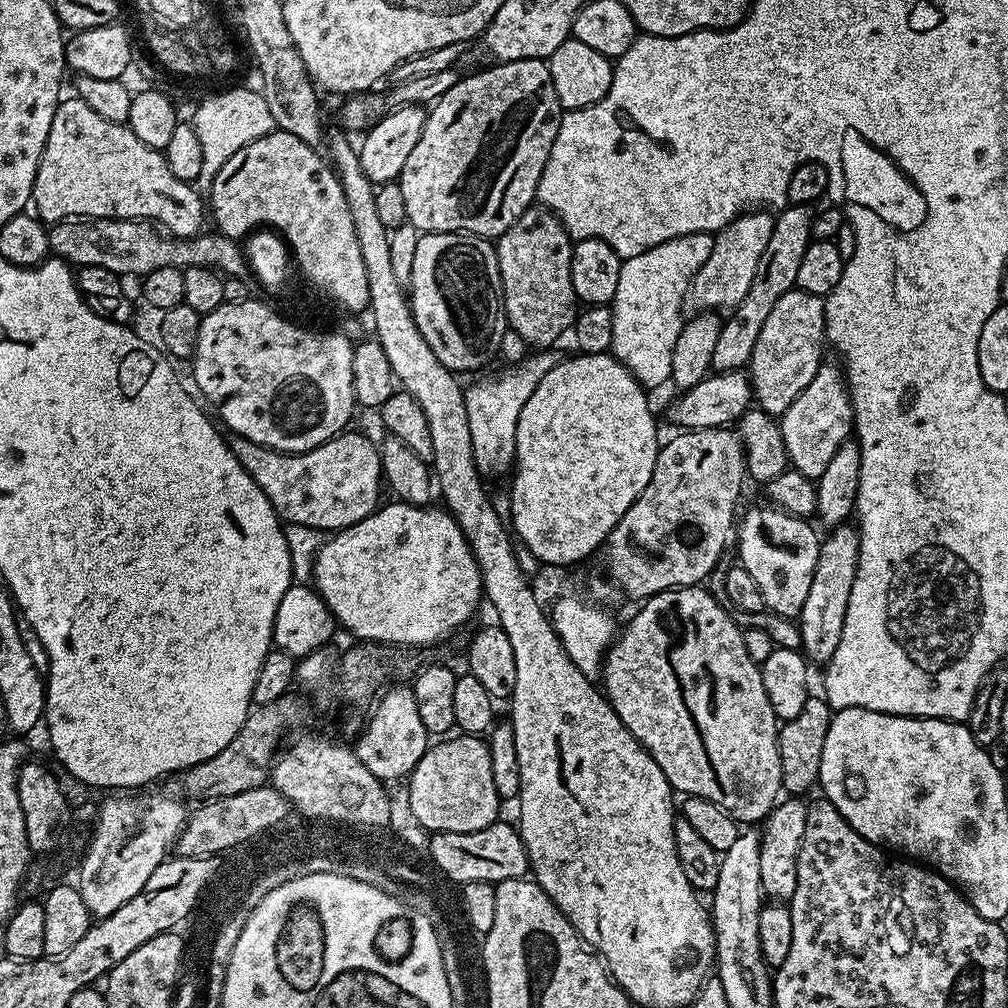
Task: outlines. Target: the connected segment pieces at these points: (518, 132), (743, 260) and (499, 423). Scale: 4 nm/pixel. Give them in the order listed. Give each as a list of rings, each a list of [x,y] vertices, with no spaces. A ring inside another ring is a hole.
[[[506,60],[496,62],[485,72],[476,72],[473,76],[457,79],[446,94],[442,94],[440,99],[435,101],[427,109],[424,118],[424,129],[422,138],[418,138],[418,146],[414,146],[414,151],[410,158],[406,158],[406,166],[402,166],[402,174],[398,181],[402,190],[402,199],[406,201],[407,223],[414,225],[420,233],[425,232],[461,232],[473,236],[485,238],[498,238],[507,228],[514,226],[517,220],[527,208],[533,207],[536,200],[536,187],[542,178],[542,170],[550,158],[550,146],[554,146],[554,138],[558,134],[558,126],[562,109],[560,99],[554,90],[554,78],[550,78],[550,70],[544,60]]]
[[[748,210],[715,233],[713,252],[696,274],[689,286],[687,299],[696,310],[731,310],[737,308],[754,282],[754,270],[758,270],[758,258],[770,242],[770,230],[774,216],[768,210]]]
[[[558,348],[541,349],[533,353],[520,364],[465,391],[475,466],[483,477],[498,476],[507,470],[509,473],[515,463],[517,422],[521,416],[521,408],[530,395],[534,394],[542,378],[564,359],[564,354]]]

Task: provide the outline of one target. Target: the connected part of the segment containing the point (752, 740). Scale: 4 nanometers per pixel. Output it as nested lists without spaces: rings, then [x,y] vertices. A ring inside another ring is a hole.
[[[693,586],[691,588],[672,588],[668,591],[668,602],[664,602],[664,606],[658,606],[656,610],[656,596],[650,596],[647,600],[643,601],[639,605],[640,608],[632,616],[632,621],[628,625],[621,627],[619,629],[618,635],[613,639],[605,657],[604,663],[602,665],[602,691],[612,708],[618,714],[618,718],[622,718],[622,722],[630,730],[630,734],[634,734],[634,738],[643,744],[644,748],[651,754],[654,758],[654,762],[658,762],[658,766],[662,770],[662,774],[666,774],[669,784],[672,785],[673,789],[677,793],[683,794],[684,796],[697,796],[698,798],[706,798],[710,802],[714,802],[718,806],[722,806],[722,810],[726,810],[731,814],[736,821],[744,826],[752,826],[752,824],[757,820],[757,822],[763,821],[767,817],[768,813],[776,807],[778,801],[782,796],[782,789],[780,786],[780,779],[782,778],[782,766],[780,765],[780,759],[778,758],[778,742],[776,741],[776,734],[778,731],[778,721],[776,715],[774,714],[774,706],[770,706],[770,698],[766,698],[766,686],[762,686],[762,674],[760,673],[760,665],[754,662],[754,658],[750,658],[750,654],[746,654],[746,642],[744,641],[744,633],[741,628],[738,627],[736,623],[732,620],[732,612],[729,611],[723,603],[720,605],[721,601],[717,597],[713,596],[711,591],[704,586]]]

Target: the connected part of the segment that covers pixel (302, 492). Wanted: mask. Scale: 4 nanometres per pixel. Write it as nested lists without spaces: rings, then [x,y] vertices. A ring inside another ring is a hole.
[[[345,430],[309,452],[275,452],[273,448],[263,448],[241,436],[232,436],[230,447],[242,470],[246,470],[246,474],[250,474],[254,482],[258,482],[262,494],[266,494],[270,506],[274,506],[281,521],[319,528],[324,534],[335,534],[341,528],[349,528],[362,522],[362,518],[375,512],[381,503],[380,449],[375,443],[371,444],[362,433],[352,431]]]

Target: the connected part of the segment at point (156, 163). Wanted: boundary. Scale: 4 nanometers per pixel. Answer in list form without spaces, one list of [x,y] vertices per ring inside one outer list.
[[[64,98],[56,106],[54,122],[50,122],[50,134],[38,162],[38,174],[34,178],[31,203],[35,215],[45,222],[69,218],[142,220],[157,225],[168,224],[167,231],[171,235],[185,237],[201,235],[204,216],[206,220],[206,204],[200,201],[199,194],[189,181],[174,178],[163,151],[146,146],[146,142],[142,142],[142,138],[138,138],[138,134],[134,134],[127,124],[106,122],[106,118],[90,110],[86,102]]]

